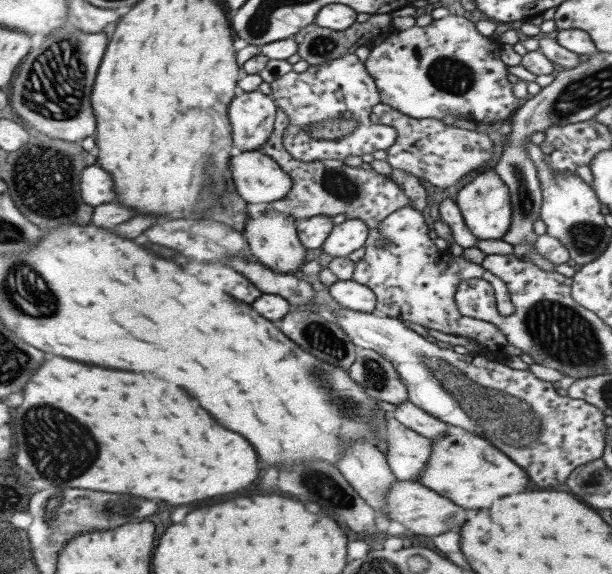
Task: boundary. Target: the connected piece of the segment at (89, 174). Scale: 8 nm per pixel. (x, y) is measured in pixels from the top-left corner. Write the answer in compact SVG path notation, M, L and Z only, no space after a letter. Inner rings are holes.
M91 165L84 171L83 190L86 203L98 207L102 203L110 203L116 199L114 179L108 171L98 165Z

